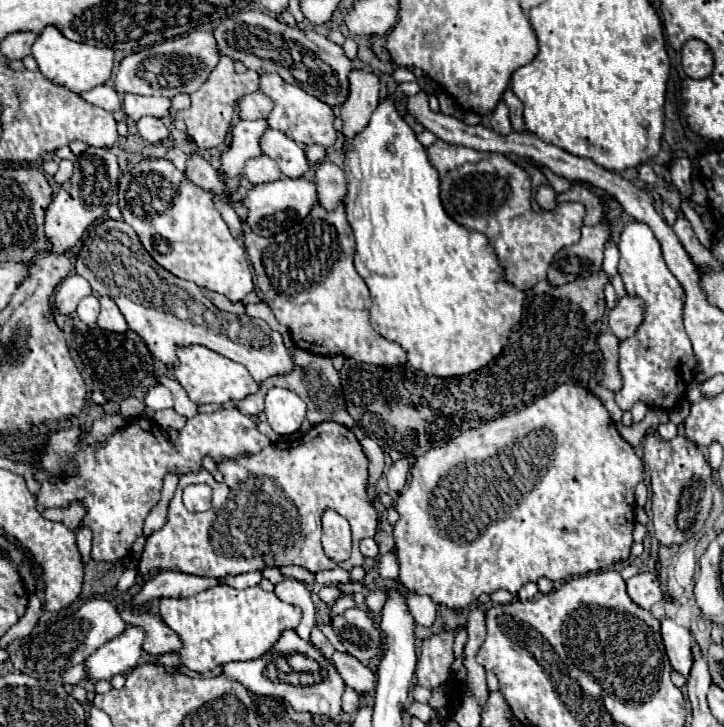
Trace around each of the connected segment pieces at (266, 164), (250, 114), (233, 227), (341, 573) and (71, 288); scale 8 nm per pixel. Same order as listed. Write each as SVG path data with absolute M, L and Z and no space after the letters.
M260 155L260 157L248 159L248 163L244 167L244 177L252 185L258 185L258 183L268 183L268 181L278 181L282 177L282 173L280 173L278 163L272 157Z
M260 91L244 95L238 101L238 115L244 121L266 119L270 115L270 111L272 111L272 101L264 93L260 93Z
M214 199L214 204L216 205L216 207L218 207L220 214L222 215L225 223L228 225L233 237L238 238L242 236L242 224L234 208L231 205L224 204L218 199Z
M340 567L320 572L315 575L315 581L322 585L336 585L336 583L348 583L349 580L349 572Z
M68 275L68 277L60 283L60 287L58 287L58 291L56 291L56 301L54 301L52 307L54 307L54 311L58 311L58 313L70 315L70 313L76 311L78 301L80 301L82 297L92 295L92 293L94 293L94 291L92 291L90 283L88 283L84 277L80 277L80 275Z

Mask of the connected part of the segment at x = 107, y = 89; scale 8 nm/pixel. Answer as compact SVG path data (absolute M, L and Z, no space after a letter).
M98 85L98 87L94 87L92 91L86 91L82 97L84 97L88 103L98 105L98 107L102 107L102 109L106 109L106 111L116 111L116 109L122 107L120 95L118 95L110 85Z

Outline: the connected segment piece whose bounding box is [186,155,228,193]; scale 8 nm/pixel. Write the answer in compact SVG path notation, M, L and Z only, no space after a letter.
M188 155L186 161L186 175L192 179L198 187L214 189L214 191L228 191L226 183L218 177L218 171L200 155Z

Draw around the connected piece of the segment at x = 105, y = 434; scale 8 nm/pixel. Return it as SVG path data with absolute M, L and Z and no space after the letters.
M118 413L118 415L104 415L104 419L96 421L92 431L84 437L84 441L80 441L82 445L104 445L108 441L108 437L118 429L118 427L124 427L126 421L124 417Z

